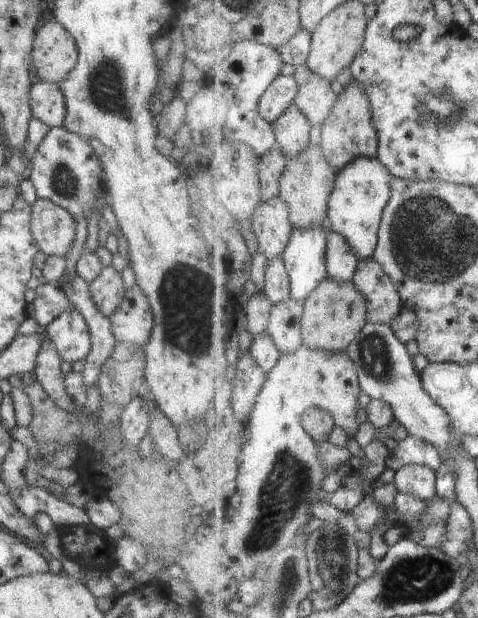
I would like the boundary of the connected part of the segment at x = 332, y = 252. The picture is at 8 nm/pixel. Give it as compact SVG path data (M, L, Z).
M336 231L329 232L329 277L340 283L353 282L361 258L353 251L347 238Z

